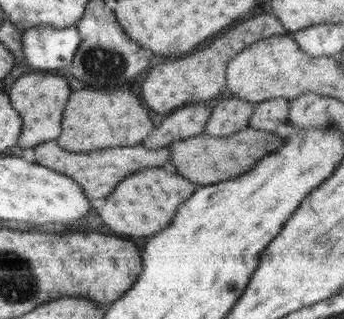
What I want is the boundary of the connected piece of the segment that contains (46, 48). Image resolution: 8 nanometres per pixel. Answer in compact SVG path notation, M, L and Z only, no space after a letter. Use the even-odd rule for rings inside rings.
M41 25L21 32L21 42L27 69L55 71L71 65L81 36L75 26L53 29Z

